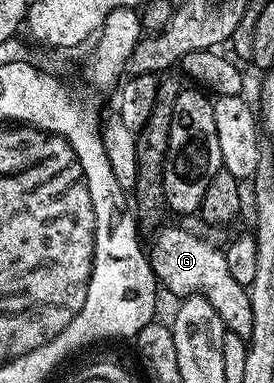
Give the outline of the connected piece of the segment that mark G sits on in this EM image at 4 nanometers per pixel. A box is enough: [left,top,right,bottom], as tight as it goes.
[147,224,251,339]

